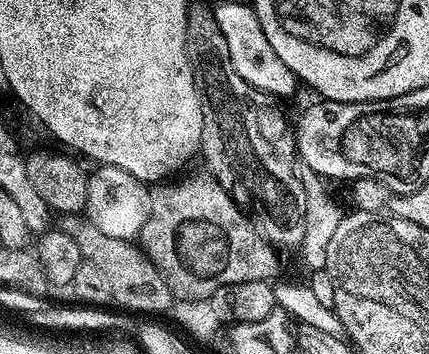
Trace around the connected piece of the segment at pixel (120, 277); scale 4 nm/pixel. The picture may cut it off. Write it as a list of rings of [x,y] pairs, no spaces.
[[[69,217],[64,220],[64,230],[75,237],[75,241],[81,250],[82,260],[99,265],[111,277],[111,293],[113,303],[122,312],[133,313],[138,311],[141,317],[163,316],[170,310],[175,294],[165,284],[166,276],[162,268],[136,242],[120,239],[119,237],[107,237],[103,229],[99,229],[87,217]]]

